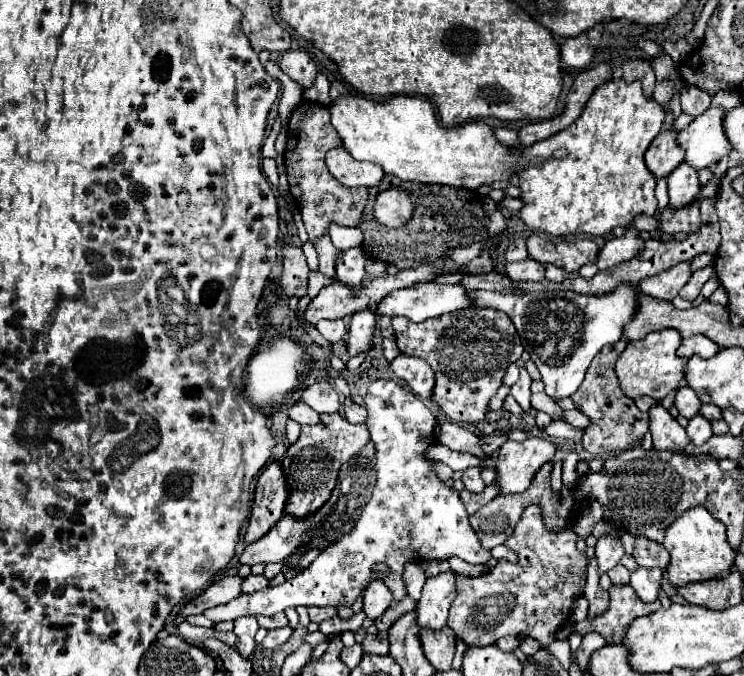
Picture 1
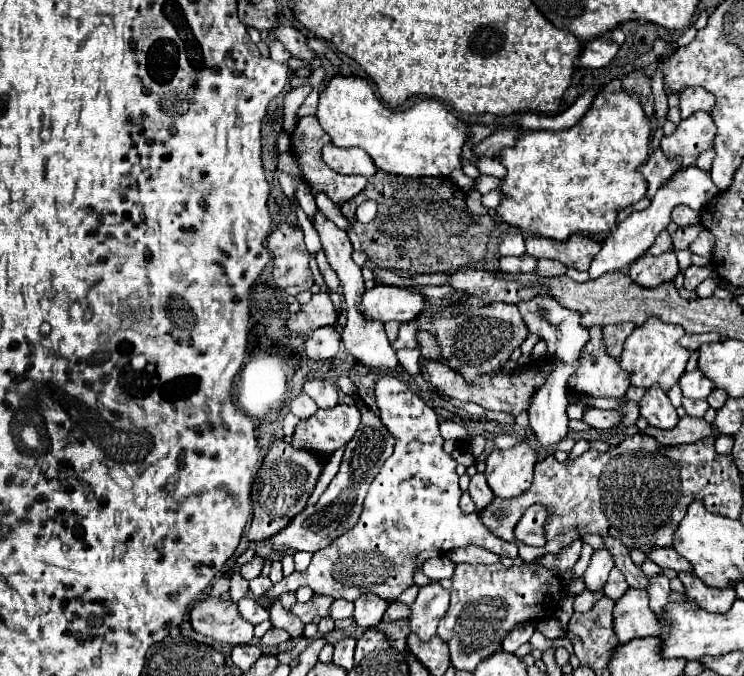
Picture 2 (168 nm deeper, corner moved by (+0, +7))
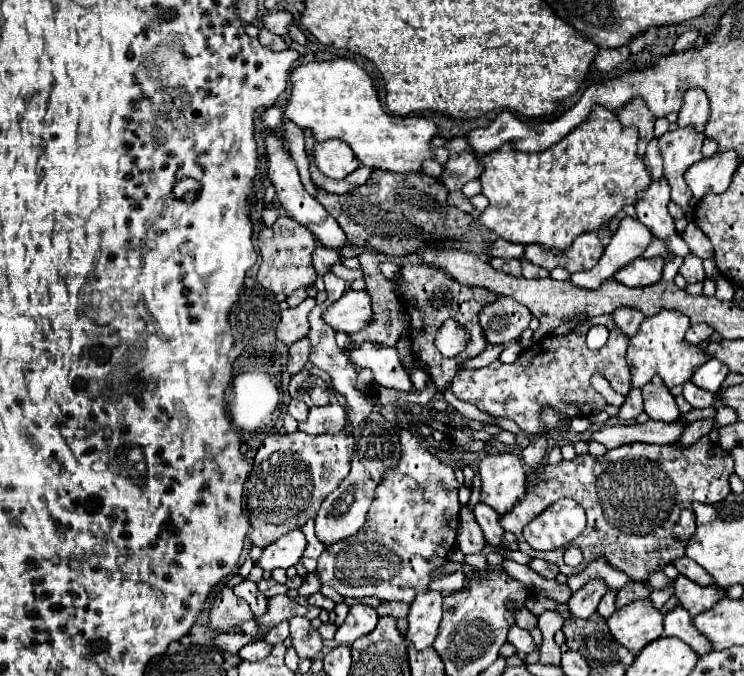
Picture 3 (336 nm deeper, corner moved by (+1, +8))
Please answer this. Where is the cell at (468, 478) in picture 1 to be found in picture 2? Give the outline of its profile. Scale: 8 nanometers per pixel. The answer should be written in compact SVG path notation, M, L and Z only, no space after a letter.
M475 474L475 476L471 478L469 494L471 494L471 498L473 498L475 506L477 506L477 512L479 512L479 510L485 510L485 508L493 502L493 498L495 498L493 492L489 490L489 486L487 486L485 474Z

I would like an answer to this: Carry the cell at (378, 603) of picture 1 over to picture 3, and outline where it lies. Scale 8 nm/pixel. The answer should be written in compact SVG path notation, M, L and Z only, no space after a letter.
M356 603L350 607L346 621L338 627L334 641L338 645L352 645L358 637L370 633L376 627L378 621L378 613L374 607Z

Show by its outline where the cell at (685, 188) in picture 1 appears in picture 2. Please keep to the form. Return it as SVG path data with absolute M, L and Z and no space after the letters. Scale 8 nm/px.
M693 166L693 168L685 168L679 170L677 176L673 176L667 186L663 186L655 198L651 200L651 206L645 208L643 212L631 212L623 222L619 222L615 226L615 230L605 238L601 252L595 256L591 268L589 268L589 278L597 280L601 274L605 272L615 272L615 270L623 270L627 268L633 260L641 258L647 248L655 242L655 238L659 236L659 232L663 232L667 228L667 224L671 222L671 210L677 204L685 204L693 210L701 210L703 206L707 206L715 196L719 194L717 186L713 184L713 180L709 178L707 172L703 172L701 168Z

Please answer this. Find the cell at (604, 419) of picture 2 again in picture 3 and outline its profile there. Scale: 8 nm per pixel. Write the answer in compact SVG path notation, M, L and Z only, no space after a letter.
M632 389L626 397L626 403L620 407L616 419L630 421L630 419L636 419L640 413L642 413L642 395L640 395L640 389Z

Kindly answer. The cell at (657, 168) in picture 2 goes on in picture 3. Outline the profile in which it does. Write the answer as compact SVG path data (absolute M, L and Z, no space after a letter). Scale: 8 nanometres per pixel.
M662 177L658 181L652 181L646 191L638 193L638 203L636 203L638 219L644 225L648 225L648 229L656 237L664 239L674 255L688 257L690 249L682 241L682 237L674 231L674 219L668 213L668 203L670 203L670 187L666 179Z

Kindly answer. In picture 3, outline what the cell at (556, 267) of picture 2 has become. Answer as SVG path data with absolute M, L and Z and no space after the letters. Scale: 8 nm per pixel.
M522 261L522 275L526 277L526 279L536 279L536 277L550 277L550 271L548 269L542 269L542 267L538 267L538 265L534 265L534 263L530 263L530 261Z

